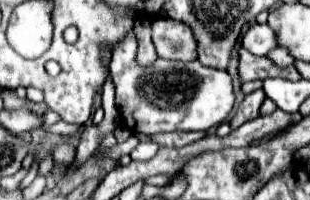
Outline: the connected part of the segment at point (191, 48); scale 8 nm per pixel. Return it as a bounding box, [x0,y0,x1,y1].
[152,18,197,63]

